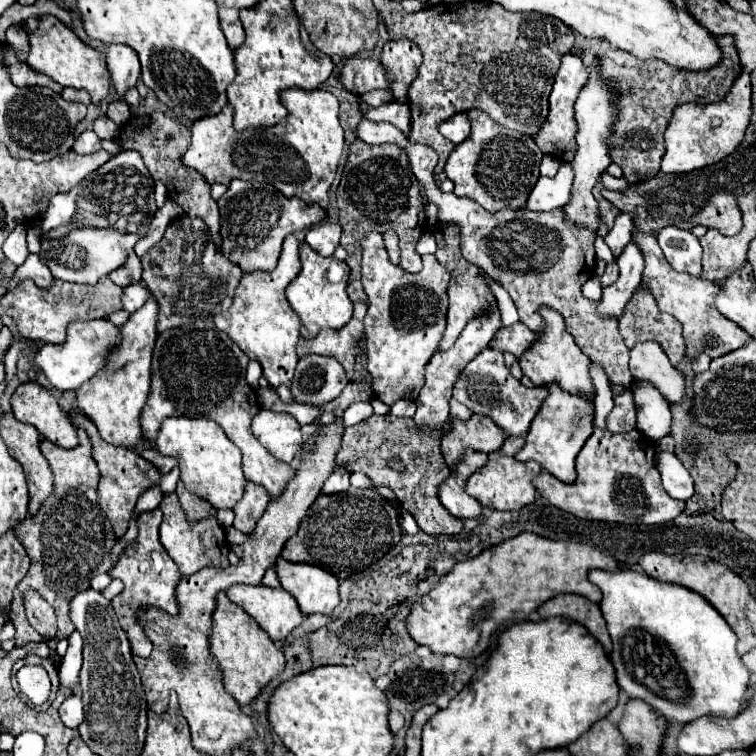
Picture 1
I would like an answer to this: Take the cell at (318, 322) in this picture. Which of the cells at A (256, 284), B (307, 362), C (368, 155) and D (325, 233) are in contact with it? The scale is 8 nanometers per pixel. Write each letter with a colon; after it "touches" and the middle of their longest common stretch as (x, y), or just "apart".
A: touches (288, 285)
B: apart
C: touches (347, 282)
D: touches (317, 251)

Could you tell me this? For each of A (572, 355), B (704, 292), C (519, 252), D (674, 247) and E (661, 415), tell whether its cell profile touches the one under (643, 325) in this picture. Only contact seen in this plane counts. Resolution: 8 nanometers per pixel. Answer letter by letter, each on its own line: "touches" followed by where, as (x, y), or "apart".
A: apart
B: touches (667, 313)
C: touches (621, 335)
D: apart
E: apart

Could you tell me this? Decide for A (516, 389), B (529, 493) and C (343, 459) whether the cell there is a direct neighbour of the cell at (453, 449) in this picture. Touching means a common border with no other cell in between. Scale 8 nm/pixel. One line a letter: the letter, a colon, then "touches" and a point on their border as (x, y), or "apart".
A: touches (493, 421)
B: touches (499, 448)
C: touches (442, 453)

